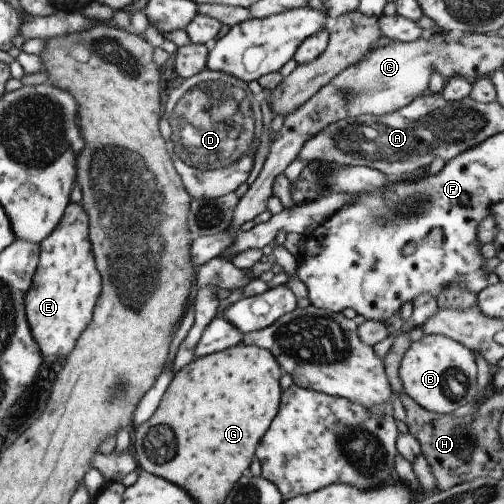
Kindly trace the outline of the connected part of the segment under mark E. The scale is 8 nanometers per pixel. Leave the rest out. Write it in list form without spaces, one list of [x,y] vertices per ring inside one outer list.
[[[70,200],[64,208],[57,226],[38,245],[37,268],[24,296],[24,311],[27,324],[33,332],[32,336],[37,340],[37,346],[41,348],[40,353],[45,366],[47,362],[53,362],[55,358],[59,360],[60,364],[65,358],[65,354],[74,347],[79,334],[89,324],[94,304],[100,293],[100,274],[97,272],[91,252],[88,237],[88,216],[81,204]]]

